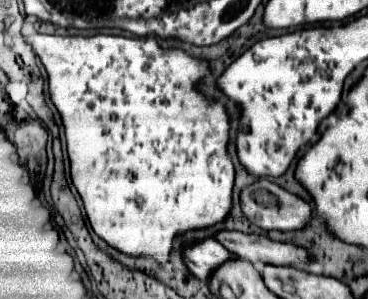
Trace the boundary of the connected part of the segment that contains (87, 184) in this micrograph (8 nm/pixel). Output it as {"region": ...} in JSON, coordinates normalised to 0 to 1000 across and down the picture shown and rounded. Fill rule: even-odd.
{"region":[[[84,110],[68,117],[73,144],[90,157],[95,184],[106,184],[111,211],[133,244],[133,304],[149,358],[166,378],[177,418],[177,465],[182,465],[182,512],[193,538],[193,599],[204,632],[226,666],[231,712],[253,773],[285,799],[313,833],[351,846],[351,853],[399,853],[416,860],[427,880],[448,880],[459,866],[465,813],[481,779],[508,766],[546,766],[601,746],[628,699],[628,632],[639,599],[639,559],[617,518],[617,472],[622,472],[622,391],[601,344],[579,344],[573,331],[541,318],[530,304],[530,278],[568,244],[557,204],[519,191],[492,164],[438,164],[421,130],[345,130],[318,117],[253,117],[253,124],[155,124],[155,117],[117,117]]]}

